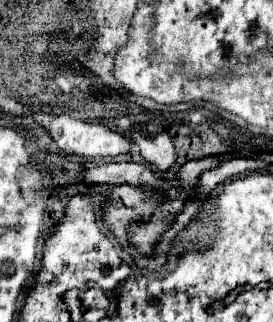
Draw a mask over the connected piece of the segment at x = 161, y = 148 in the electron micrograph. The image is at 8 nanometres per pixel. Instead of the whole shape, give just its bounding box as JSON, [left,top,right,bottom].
[137,133,177,171]

